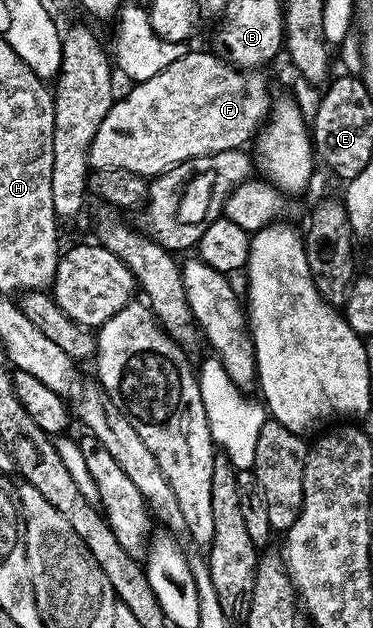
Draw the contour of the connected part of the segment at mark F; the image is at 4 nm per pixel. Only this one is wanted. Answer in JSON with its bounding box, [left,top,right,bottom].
[89,50,273,177]

